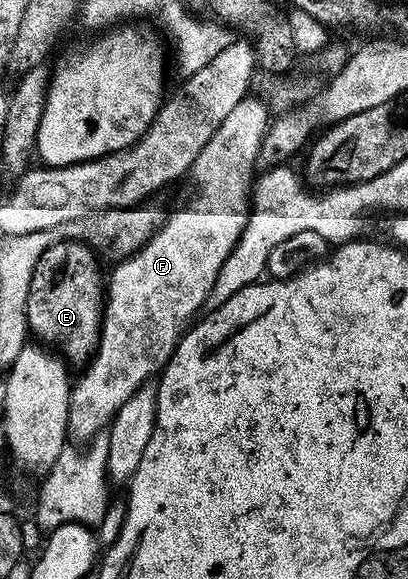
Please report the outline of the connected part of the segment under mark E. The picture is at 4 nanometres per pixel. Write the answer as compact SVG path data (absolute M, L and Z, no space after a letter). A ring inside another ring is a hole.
M66 239L43 251L27 291L30 334L46 346L58 345L60 356L70 366L78 367L84 366L97 349L107 292L92 251L82 243L79 239Z

